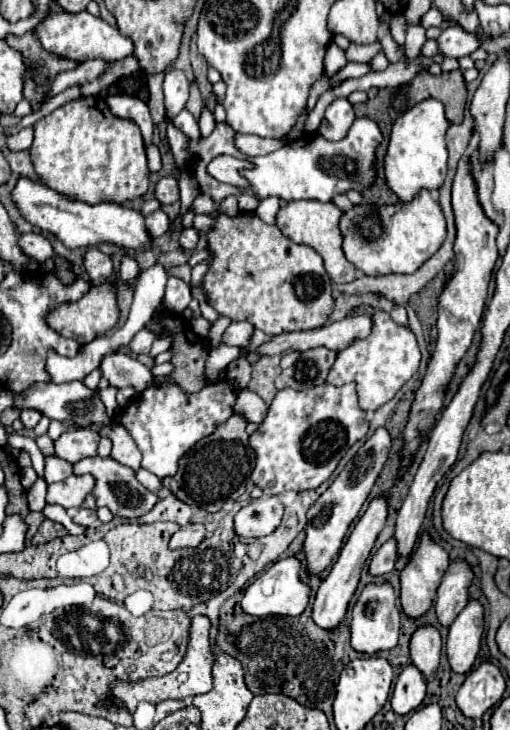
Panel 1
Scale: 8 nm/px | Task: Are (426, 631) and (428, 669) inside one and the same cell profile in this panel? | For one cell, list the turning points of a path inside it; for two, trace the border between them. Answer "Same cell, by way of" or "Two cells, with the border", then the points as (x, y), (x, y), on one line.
Same cell, by way of (426, 650)

